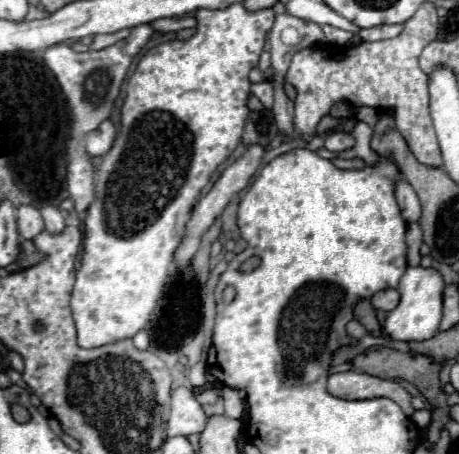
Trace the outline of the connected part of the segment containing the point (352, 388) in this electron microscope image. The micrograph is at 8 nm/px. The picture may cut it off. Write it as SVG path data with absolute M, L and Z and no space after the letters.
M358 371L334 373L328 377L328 393L340 399L388 397L396 401L408 417L414 413L414 407L410 403L412 397L406 389L402 389L402 385L398 385L392 379L380 379L368 373L358 373Z

